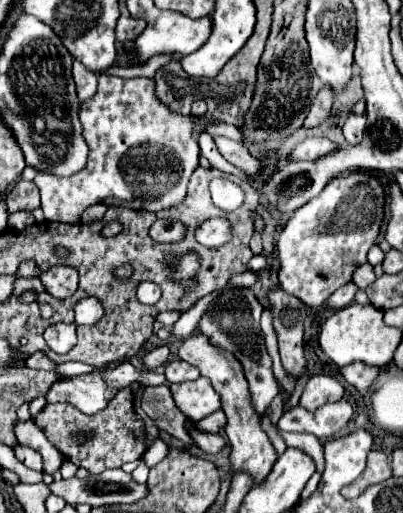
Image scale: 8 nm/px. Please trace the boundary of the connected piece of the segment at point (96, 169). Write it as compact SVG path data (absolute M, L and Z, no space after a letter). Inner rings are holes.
M100 74L98 92L80 106L78 120L90 150L86 166L68 178L58 178L54 174L38 174L34 178L34 184L40 188L45 221L75 224L80 222L80 214L96 202L148 212L160 212L180 204L180 194L186 194L188 180L200 164L200 148L192 136L194 118L168 112L168 106L156 96L156 82L152 78L124 80Z

